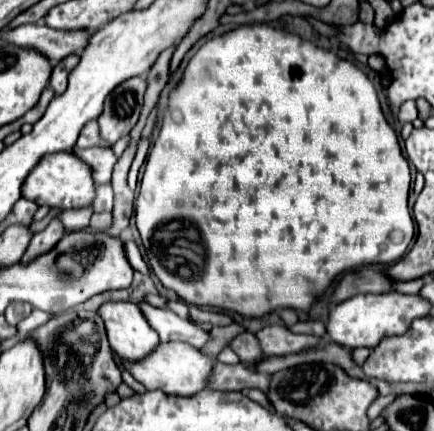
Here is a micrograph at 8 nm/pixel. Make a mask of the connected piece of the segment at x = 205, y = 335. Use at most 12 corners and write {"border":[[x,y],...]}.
{"border":[[139,304],[161,342],[203,348],[211,340],[191,320],[171,310]]}

